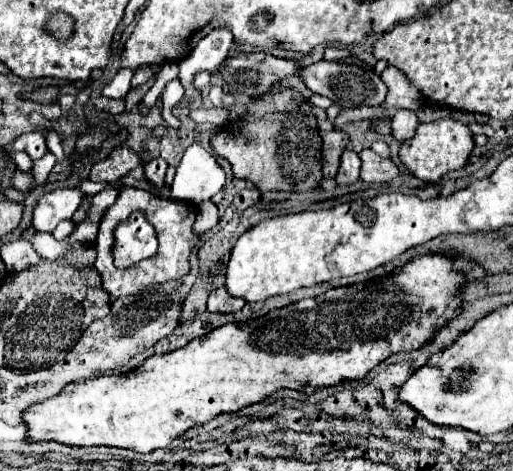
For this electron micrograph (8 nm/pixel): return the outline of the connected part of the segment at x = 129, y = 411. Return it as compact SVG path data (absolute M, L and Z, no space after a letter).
M425 254L387 276L327 290L315 298L271 310L257 320L225 324L203 338L191 340L179 350L149 356L141 366L127 374L67 384L57 396L33 404L21 414L21 420L27 426L25 440L53 440L67 446L115 446L145 454L167 448L171 440L183 436L183 432L193 426L203 426L219 414L235 414L245 406L263 402L283 388L309 396L319 388L363 380L369 370L391 354L419 350L429 344L435 332L455 320L463 310L461 288L467 282L483 278L485 270L473 266L467 258L461 258L461 254Z

